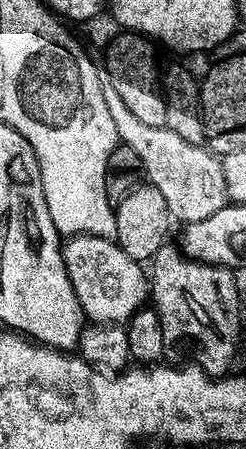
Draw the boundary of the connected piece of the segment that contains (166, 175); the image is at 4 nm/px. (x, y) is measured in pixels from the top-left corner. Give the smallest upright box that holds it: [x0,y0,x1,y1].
[89,49,228,224]

